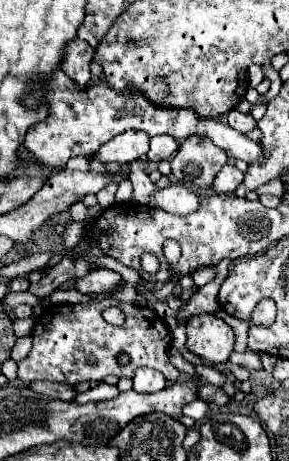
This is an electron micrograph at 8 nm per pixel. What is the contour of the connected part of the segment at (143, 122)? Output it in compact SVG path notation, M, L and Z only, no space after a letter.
M60 69L58 73L54 73L50 85L46 85L44 97L50 105L50 117L46 119L46 123L38 123L26 133L24 145L38 161L50 167L64 167L66 161L76 155L92 157L100 145L128 129L144 131L150 137L172 135L178 141L184 141L190 135L210 137L218 147L232 151L234 159L242 159L248 165L256 163L264 155L264 149L258 141L252 141L250 137L234 131L230 125L226 125L226 121L200 119L192 113L192 109L154 107L140 93L114 93L114 89L110 89L104 81L90 87L90 91L78 89L74 81L70 81Z

